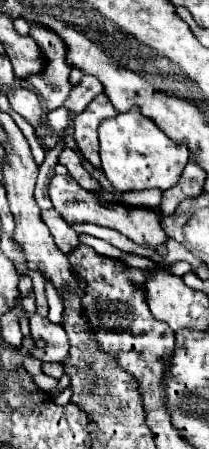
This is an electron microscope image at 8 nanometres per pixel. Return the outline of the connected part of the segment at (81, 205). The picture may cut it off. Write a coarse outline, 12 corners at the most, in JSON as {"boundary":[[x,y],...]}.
{"boundary":[[69,174],[47,188],[69,224],[93,222],[157,252],[159,214],[95,198]]}

